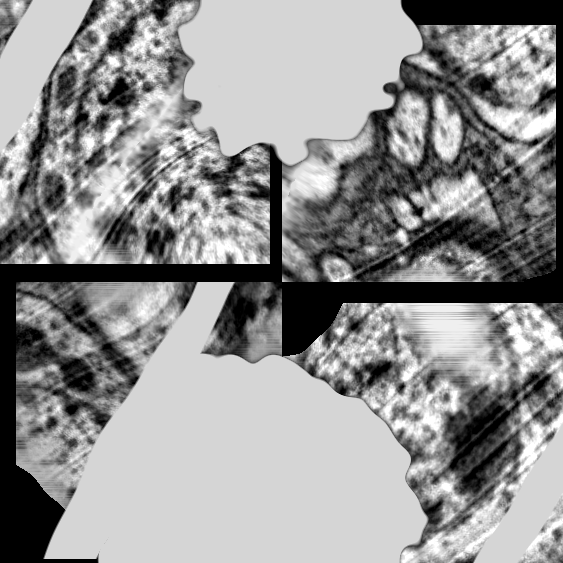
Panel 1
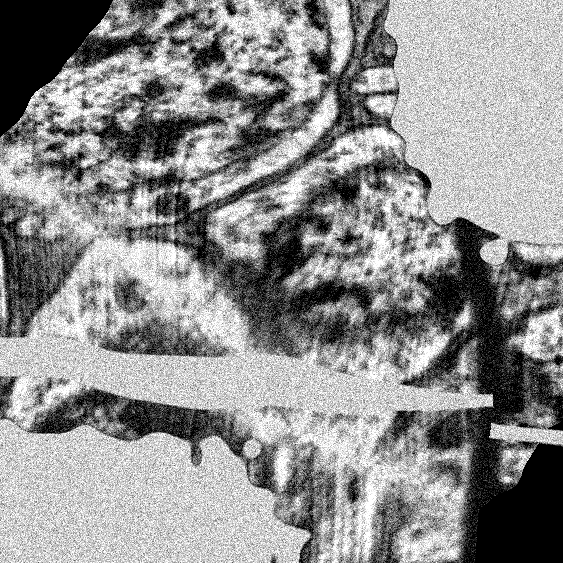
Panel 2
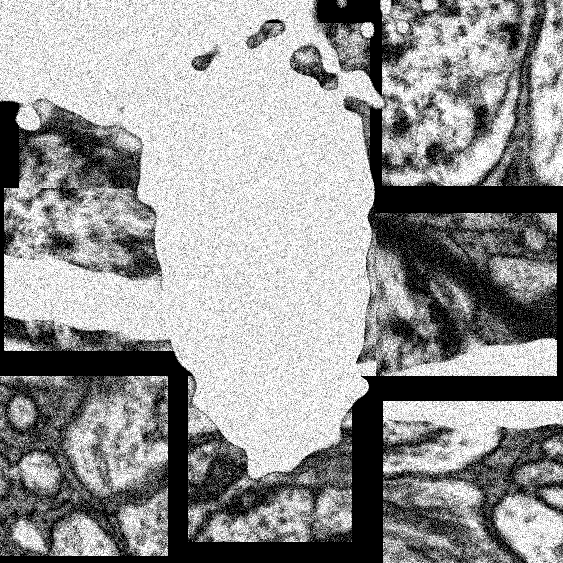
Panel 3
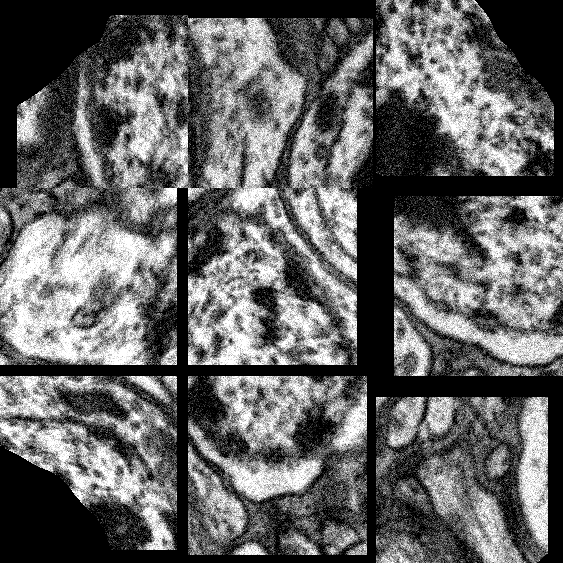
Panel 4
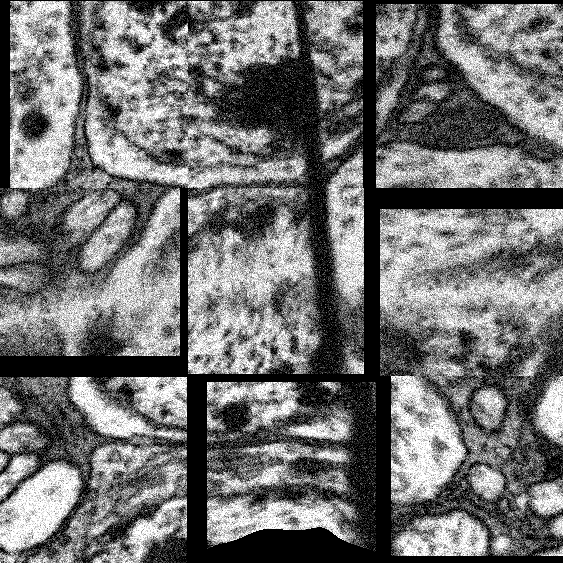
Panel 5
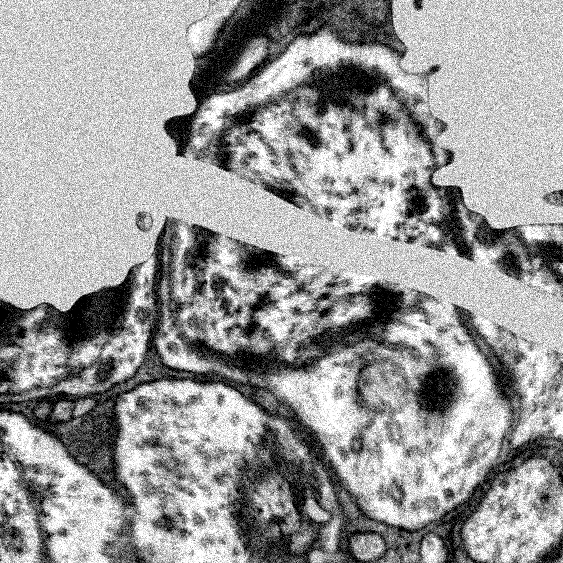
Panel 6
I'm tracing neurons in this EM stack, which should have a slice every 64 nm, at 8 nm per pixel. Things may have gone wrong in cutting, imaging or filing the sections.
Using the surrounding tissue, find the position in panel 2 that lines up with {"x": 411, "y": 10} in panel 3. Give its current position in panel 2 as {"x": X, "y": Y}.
{"x": 193, "y": 10}

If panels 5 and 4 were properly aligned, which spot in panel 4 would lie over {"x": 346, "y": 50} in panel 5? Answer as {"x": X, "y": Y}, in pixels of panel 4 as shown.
{"x": 399, "y": 44}

